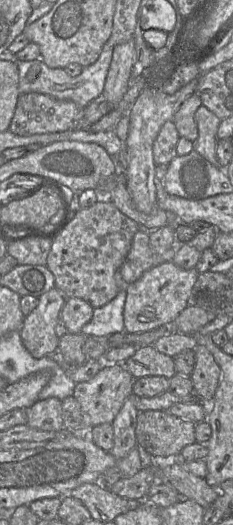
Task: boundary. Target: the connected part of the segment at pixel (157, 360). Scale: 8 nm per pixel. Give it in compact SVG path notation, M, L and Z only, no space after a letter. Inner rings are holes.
M154 345L140 347L124 363L134 379L146 376L172 378L175 372L174 359L160 353Z

